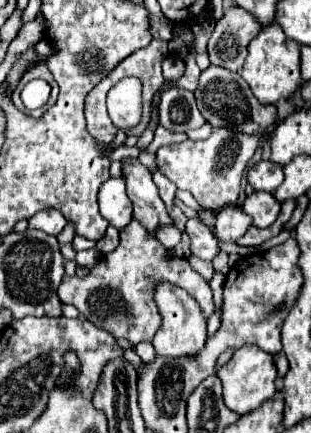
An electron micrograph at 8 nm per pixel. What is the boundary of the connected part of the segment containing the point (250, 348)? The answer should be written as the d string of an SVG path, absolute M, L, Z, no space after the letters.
M243 345L241 349L237 349L233 353L233 357L225 365L217 367L217 377L223 383L225 405L239 415L249 413L249 411L261 407L265 401L269 401L277 391L277 387L275 387L275 379L277 379L275 355L269 355L261 349L257 349L257 345Z

